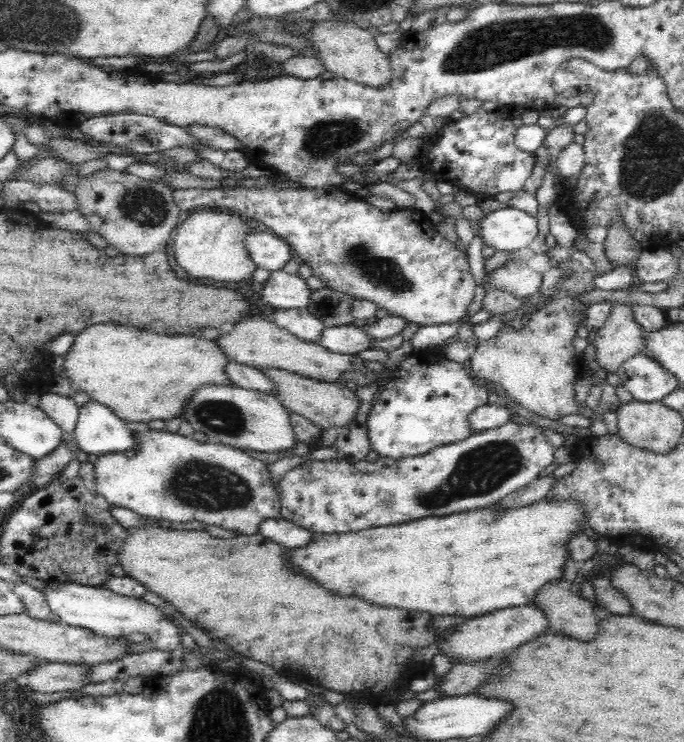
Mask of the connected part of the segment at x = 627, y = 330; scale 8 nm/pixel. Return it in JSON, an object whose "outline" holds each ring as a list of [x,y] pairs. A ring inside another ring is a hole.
{"outline":[[[618,303],[611,310],[610,317],[606,319],[605,326],[594,332],[594,362],[600,370],[608,374],[617,374],[620,366],[630,358],[644,350],[645,332],[632,320],[628,303]]]}

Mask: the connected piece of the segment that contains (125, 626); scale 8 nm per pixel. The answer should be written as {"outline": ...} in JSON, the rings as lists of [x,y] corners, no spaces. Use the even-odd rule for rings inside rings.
{"outline":[[[47,581],[41,589],[42,597],[51,614],[60,618],[60,622],[68,626],[82,627],[96,632],[103,637],[124,637],[132,632],[144,632],[150,636],[156,649],[164,652],[174,652],[178,648],[178,632],[166,622],[160,612],[156,614],[154,606],[144,604],[136,598],[126,598],[116,595],[100,586],[82,586],[76,583],[58,584]]]}

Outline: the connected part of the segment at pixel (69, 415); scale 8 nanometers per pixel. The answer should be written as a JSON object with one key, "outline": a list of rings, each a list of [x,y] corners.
{"outline":[[[43,393],[37,395],[37,407],[61,430],[62,433],[73,432],[77,417],[77,406],[65,395]]]}

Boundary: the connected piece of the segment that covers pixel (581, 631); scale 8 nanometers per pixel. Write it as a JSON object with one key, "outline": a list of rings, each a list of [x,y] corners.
{"outline":[[[563,580],[544,584],[530,604],[544,611],[552,632],[578,640],[595,635],[599,620],[594,617],[593,603],[573,592]]]}

